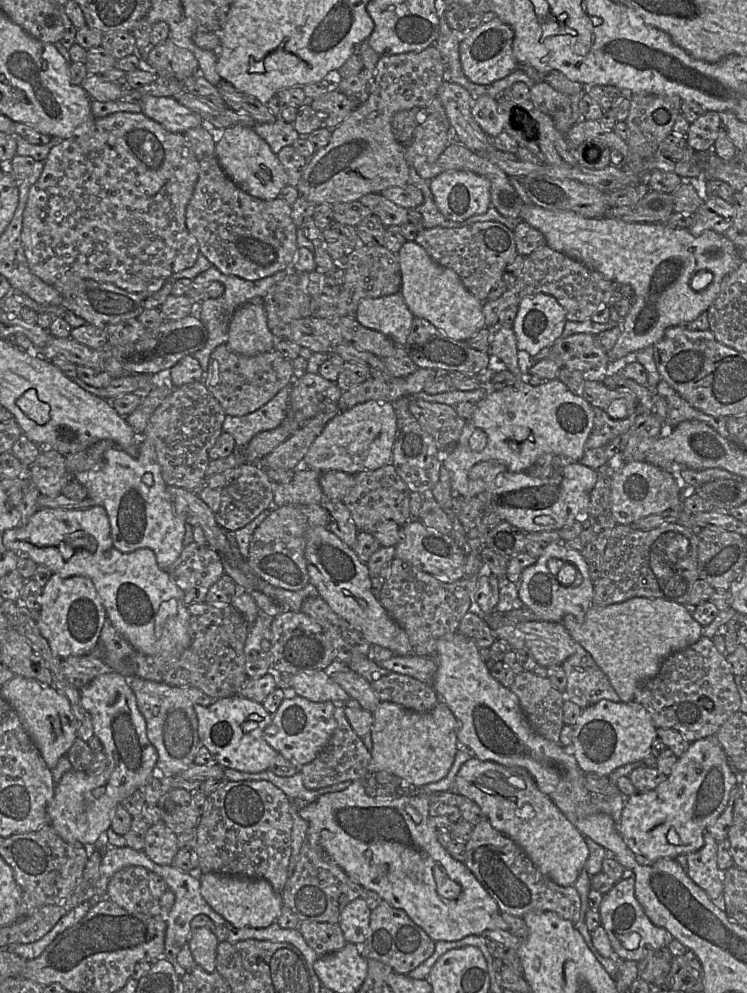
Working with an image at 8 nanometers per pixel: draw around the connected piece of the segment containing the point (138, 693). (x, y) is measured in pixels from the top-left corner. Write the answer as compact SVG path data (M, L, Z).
M137 676L128 677L127 683L145 719L147 738L157 751L158 759L154 776L170 780L194 764L195 756L202 747L194 706L209 706L214 700L197 688L174 687Z

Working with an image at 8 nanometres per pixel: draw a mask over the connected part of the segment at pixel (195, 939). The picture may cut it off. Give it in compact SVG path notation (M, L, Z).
M207 927L191 930L187 941L195 962L207 972L216 971L218 944L217 936Z

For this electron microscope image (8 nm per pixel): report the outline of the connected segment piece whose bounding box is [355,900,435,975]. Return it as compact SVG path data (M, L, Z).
M384 900L371 911L370 924L367 937L362 944L355 944L359 947L359 953L367 959L378 960L392 968L394 973L408 975L409 972L418 967L434 952L435 941L419 927L407 914L401 909L392 907Z

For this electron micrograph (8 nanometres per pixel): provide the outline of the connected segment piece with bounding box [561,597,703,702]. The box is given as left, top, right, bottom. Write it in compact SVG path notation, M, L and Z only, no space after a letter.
M634 597L608 606L592 606L583 619L567 614L561 624L605 673L621 701L634 701L638 685L659 672L663 660L696 643L703 635L691 608L662 598Z

